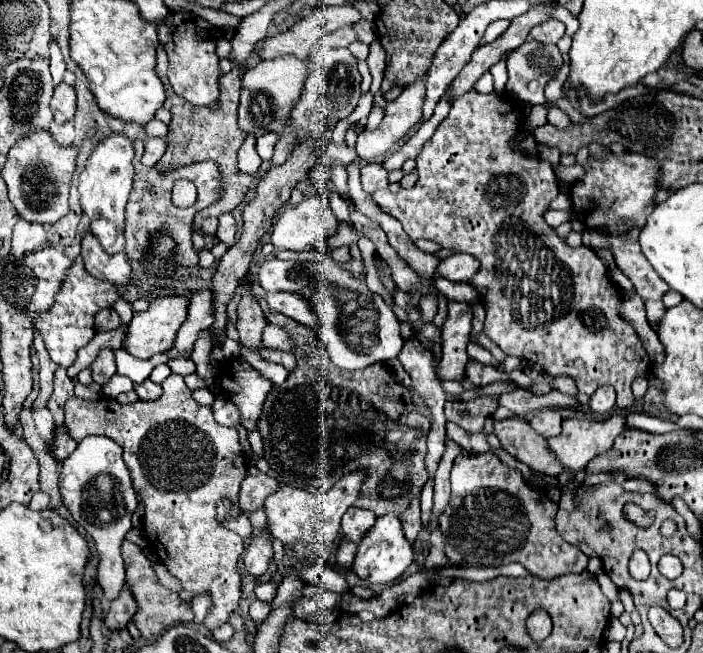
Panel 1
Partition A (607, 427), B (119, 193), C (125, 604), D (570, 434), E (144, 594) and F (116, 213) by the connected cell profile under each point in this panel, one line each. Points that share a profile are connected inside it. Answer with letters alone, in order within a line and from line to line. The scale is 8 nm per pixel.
A D
B F
C
E

